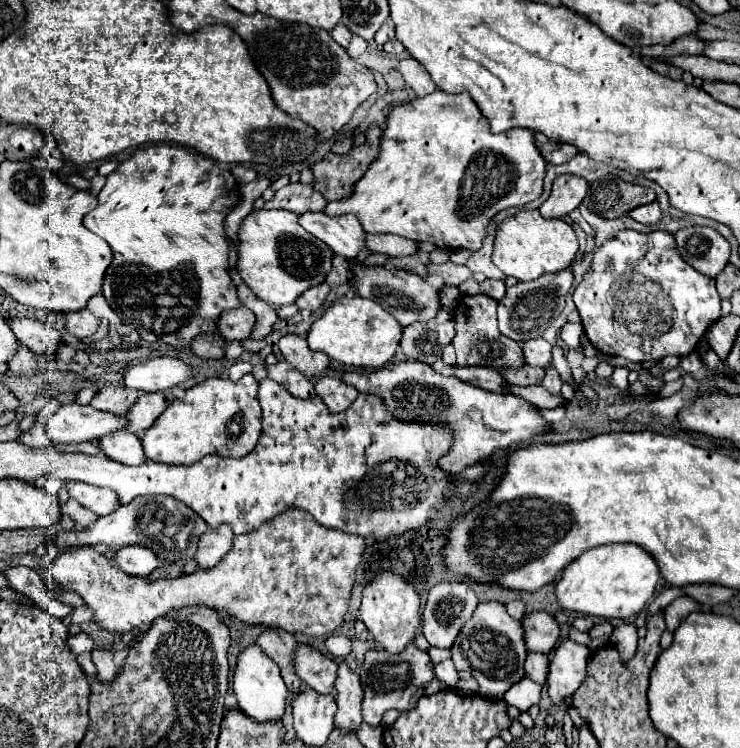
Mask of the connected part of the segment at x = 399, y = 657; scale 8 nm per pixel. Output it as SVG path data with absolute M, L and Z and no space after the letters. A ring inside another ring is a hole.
M414 642L406 646L400 654L388 654L386 650L368 650L364 664L360 668L360 680L364 688L362 700L362 716L364 722L370 726L380 726L382 714L386 710L408 710L414 708L416 700L420 698L420 688L434 678L434 664L424 650L418 650Z

